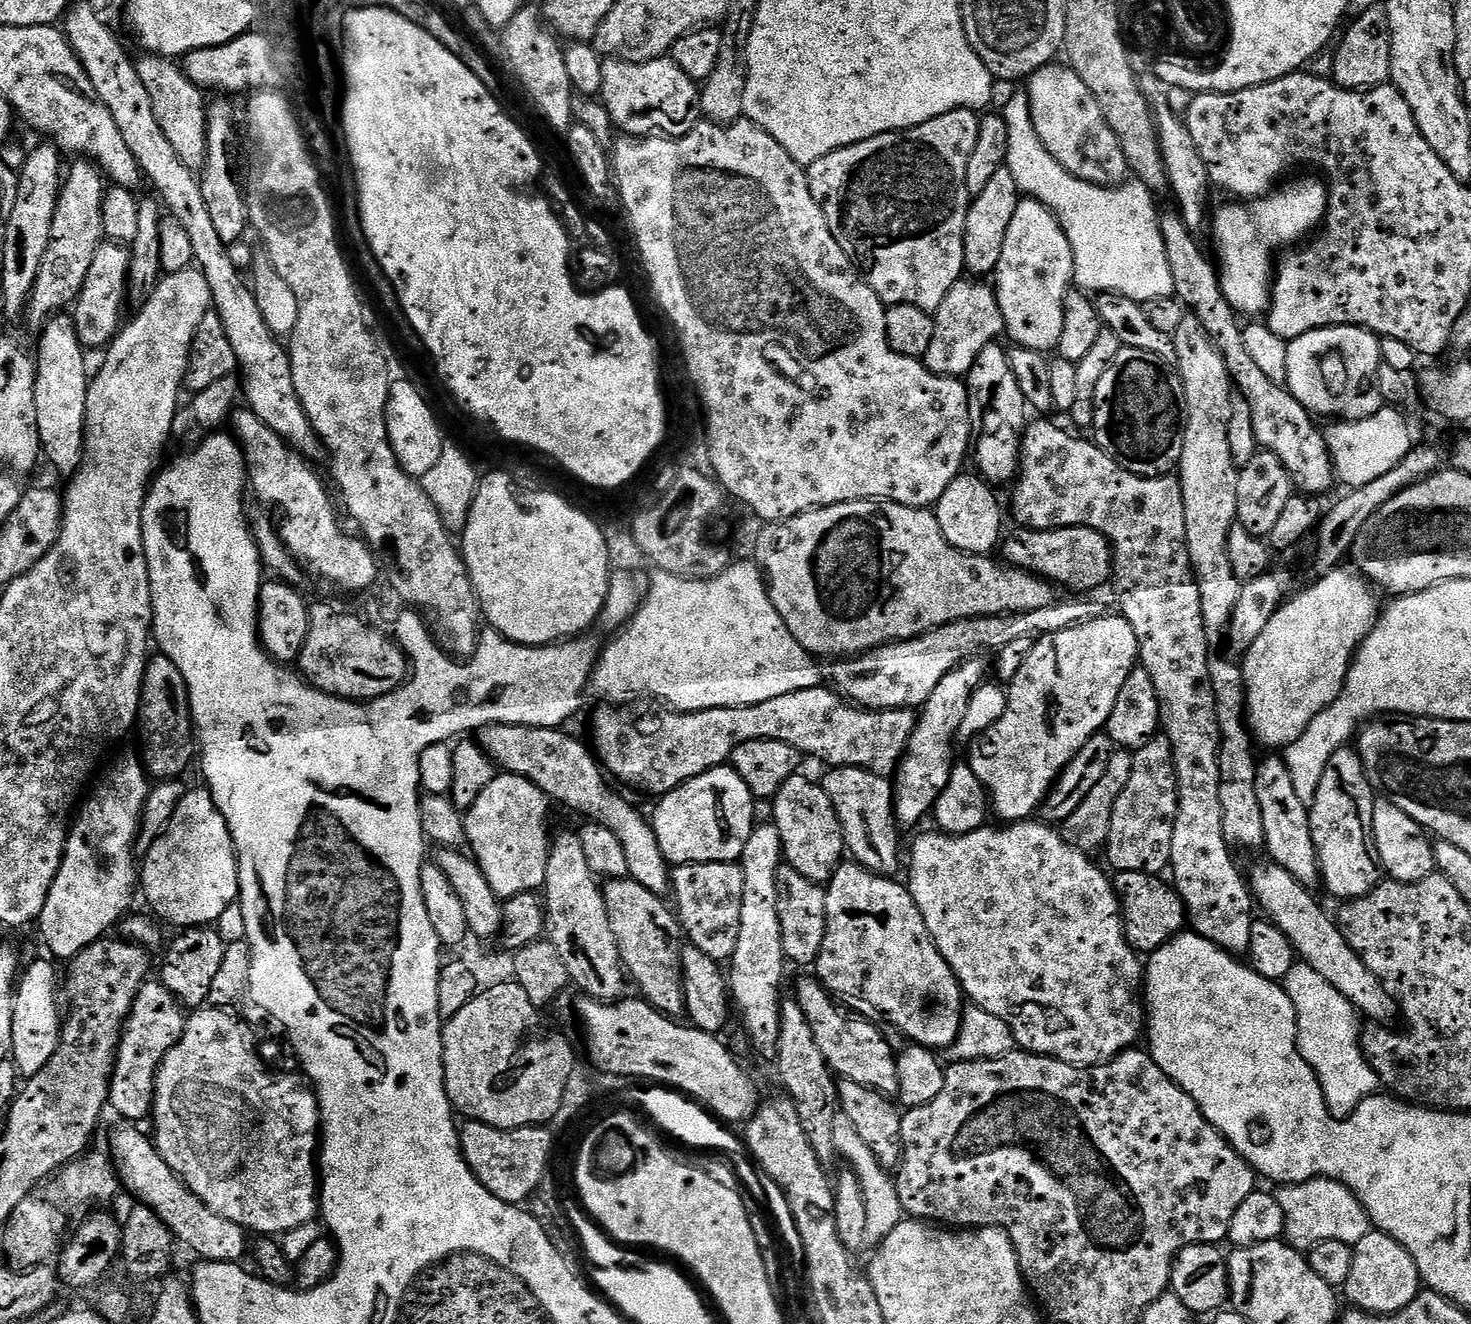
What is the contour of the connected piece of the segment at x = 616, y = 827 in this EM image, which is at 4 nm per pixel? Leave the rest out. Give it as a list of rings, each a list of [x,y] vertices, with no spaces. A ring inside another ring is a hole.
[[[491,724],[481,728],[478,743],[500,772],[512,772],[532,780],[549,801],[556,803],[557,800],[562,807],[581,812],[588,816],[584,818],[612,831],[618,842],[622,842],[622,850],[626,850],[626,866],[631,880],[646,886],[646,890],[659,897],[669,891],[670,865],[658,846],[649,817],[642,816],[626,797],[619,796],[608,785],[609,777],[587,747],[584,749],[574,737],[567,736],[560,728],[527,728],[509,724]]]

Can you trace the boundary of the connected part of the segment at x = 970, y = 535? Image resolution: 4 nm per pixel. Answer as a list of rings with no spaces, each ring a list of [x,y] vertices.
[[[961,474],[946,486],[946,494],[942,494],[940,501],[934,506],[938,526],[950,542],[959,552],[970,552],[973,554],[988,554],[992,547],[999,545],[1002,540],[1000,536],[1000,504],[996,501],[993,485],[979,475]]]

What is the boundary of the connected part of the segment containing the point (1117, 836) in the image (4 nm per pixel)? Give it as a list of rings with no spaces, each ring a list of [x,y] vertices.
[[[1155,736],[1133,753],[1131,776],[1111,811],[1110,833],[1104,847],[1116,872],[1161,875],[1169,867],[1174,818],[1177,816],[1177,778],[1172,748],[1162,736]]]

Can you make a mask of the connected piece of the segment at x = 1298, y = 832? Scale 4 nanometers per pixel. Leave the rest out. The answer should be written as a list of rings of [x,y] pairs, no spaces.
[[[1268,754],[1256,766],[1254,790],[1258,794],[1258,807],[1262,810],[1262,830],[1264,831],[1263,851],[1268,852],[1271,863],[1282,866],[1298,882],[1312,886],[1320,880],[1320,863],[1316,858],[1314,840],[1308,817],[1309,805],[1300,789],[1294,786],[1288,763],[1279,755]]]

